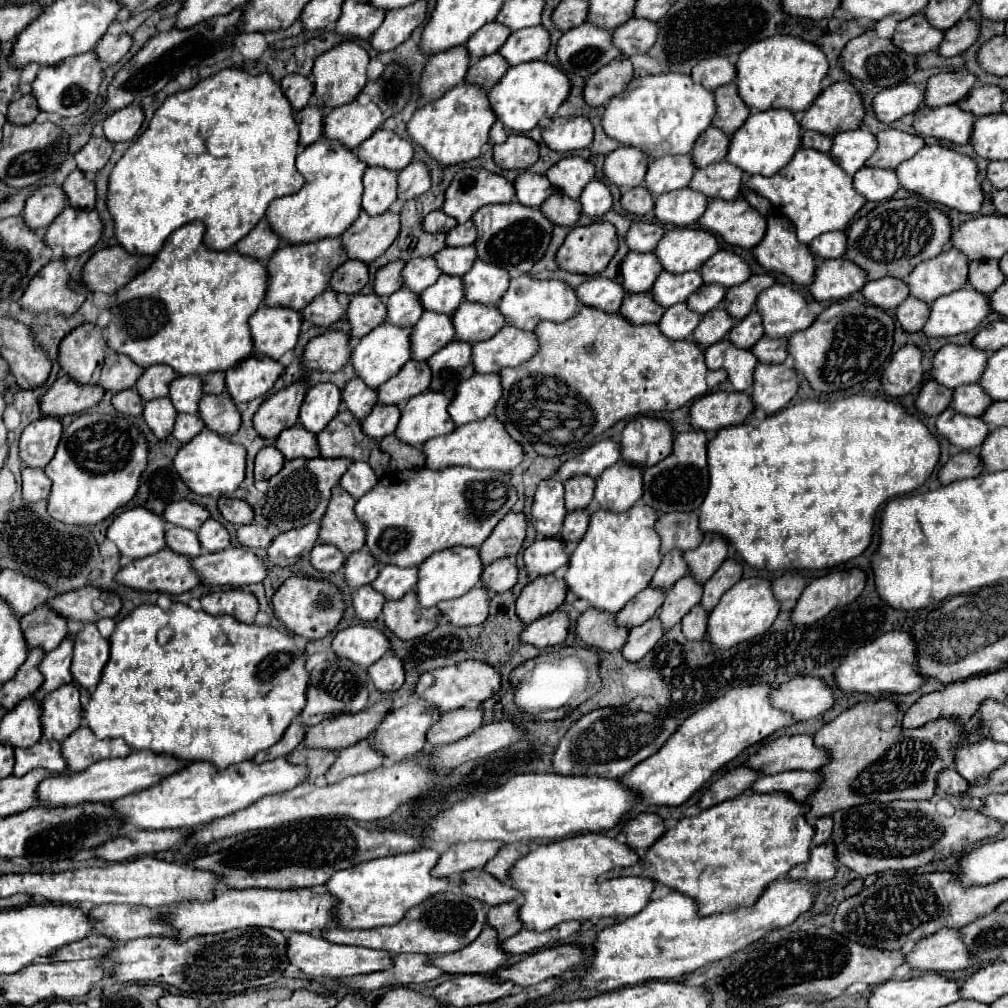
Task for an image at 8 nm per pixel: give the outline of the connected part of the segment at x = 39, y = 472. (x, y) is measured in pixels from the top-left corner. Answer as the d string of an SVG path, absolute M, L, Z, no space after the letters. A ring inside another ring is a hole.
M22 468L22 496L28 502L48 498L52 482L46 480L42 468Z

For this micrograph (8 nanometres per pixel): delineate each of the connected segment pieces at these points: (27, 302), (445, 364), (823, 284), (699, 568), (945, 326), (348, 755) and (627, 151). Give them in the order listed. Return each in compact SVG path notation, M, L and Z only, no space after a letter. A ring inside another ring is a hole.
M58 256L50 260L38 276L34 276L20 300L20 306L28 308L32 314L42 314L52 308L64 314L74 314L84 300L84 294L70 288L70 274L62 256Z
M460 340L450 342L440 352L430 356L428 364L434 376L430 390L436 392L444 390L448 396L454 396L458 384L474 376L474 364L470 358L472 358L472 344Z
M846 258L822 260L816 268L814 284L810 286L812 296L818 302L844 300L866 284L866 270Z
M708 532L698 548L684 552L684 558L690 566L692 576L704 584L726 560L726 554L728 554L728 542L720 534Z
M960 288L940 296L932 304L932 314L922 328L928 338L956 336L974 330L990 314L990 298L974 288Z
M360 740L354 746L348 746L338 752L338 760L334 762L334 768L326 772L326 782L338 782L346 776L370 772L370 768L378 768L384 764L384 756L376 752L370 746L370 740Z
M620 146L610 152L604 162L604 176L618 188L634 188L644 184L648 170L648 154L634 146Z

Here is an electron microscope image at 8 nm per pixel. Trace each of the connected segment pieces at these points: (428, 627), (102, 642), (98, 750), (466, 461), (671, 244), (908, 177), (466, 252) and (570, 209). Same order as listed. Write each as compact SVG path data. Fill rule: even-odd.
M406 592L396 602L386 602L382 618L386 626L402 640L412 640L418 636L424 636L426 632L432 632L438 626L440 620L440 610L434 608L422 608L418 604L418 594Z
M92 622L84 624L74 646L74 660L72 660L74 682L92 692L100 682L108 658L110 658L108 638L100 636L96 624Z
M82 724L62 744L62 754L68 760L68 768L76 772L82 772L90 764L100 762L104 758L122 758L132 752L134 750L128 744L124 744L122 738L98 740L86 724Z
M494 414L486 416L484 420L476 420L476 422L458 426L454 432L446 436L428 440L424 444L424 452L426 452L426 466L434 470L442 470L448 466L470 466L476 470L486 470L486 468L512 470L524 458L522 446L506 432L504 424Z
M672 228L660 240L656 256L662 268L672 274L698 270L702 264L720 250L718 240L704 228Z
M934 144L934 146L924 146L922 150L918 150L910 160L902 162L896 168L900 186L904 186L910 192L916 192L932 202L944 204L948 208L954 208L958 212L978 212L982 202L984 202L984 192L982 186L978 182L978 164L974 158L956 152L952 148Z
M472 244L472 246L460 246L460 248L444 248L434 258L444 274L464 276L472 268L478 254L476 254L476 248Z
M554 192L554 194L540 206L540 210L544 212L544 216L546 216L550 222L554 222L554 224L558 224L558 226L562 226L562 224L572 226L572 224L576 224L578 218L580 218L582 204L580 204L578 200L572 200L570 196L566 196L566 194L562 194L562 192Z

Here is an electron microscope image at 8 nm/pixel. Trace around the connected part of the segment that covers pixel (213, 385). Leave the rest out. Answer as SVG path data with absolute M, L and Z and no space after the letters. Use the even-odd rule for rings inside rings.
M210 372L202 380L204 380L204 394L222 394L226 388L222 372Z

